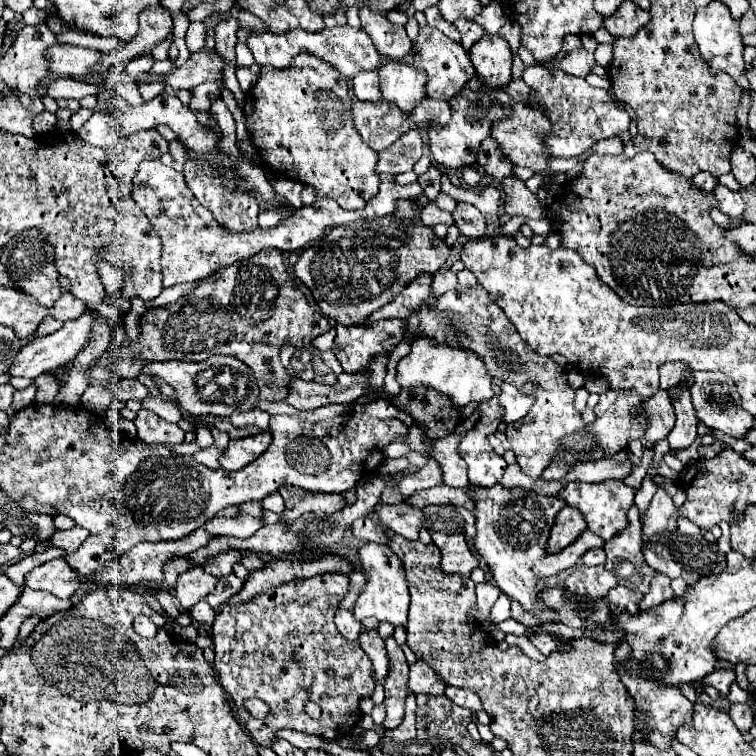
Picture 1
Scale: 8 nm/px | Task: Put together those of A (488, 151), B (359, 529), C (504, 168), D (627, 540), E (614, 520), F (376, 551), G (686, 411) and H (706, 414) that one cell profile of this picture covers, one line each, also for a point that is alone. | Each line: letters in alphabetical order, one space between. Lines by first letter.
A C
B
D
E
F
G
H

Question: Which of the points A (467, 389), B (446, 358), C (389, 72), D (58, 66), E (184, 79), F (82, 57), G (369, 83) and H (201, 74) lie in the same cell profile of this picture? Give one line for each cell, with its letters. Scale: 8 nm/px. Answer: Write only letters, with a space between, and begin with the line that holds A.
A B
C
D F
E H
G

